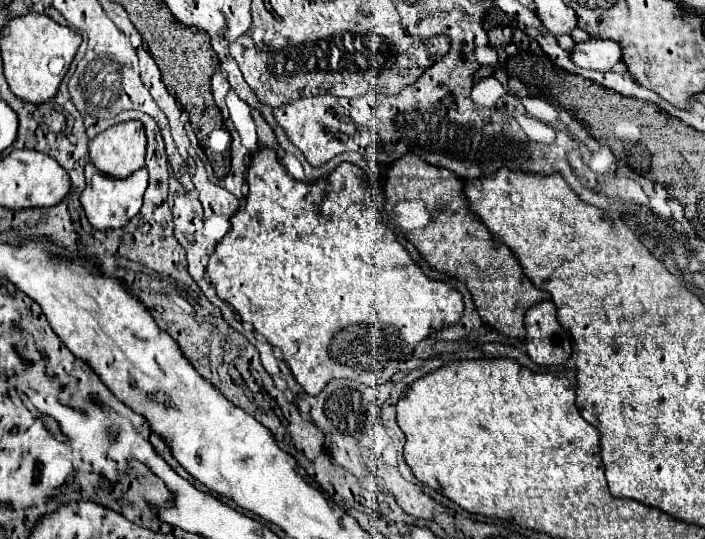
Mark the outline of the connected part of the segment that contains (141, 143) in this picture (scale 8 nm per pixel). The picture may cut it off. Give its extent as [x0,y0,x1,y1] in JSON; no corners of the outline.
[89,120,145,178]

